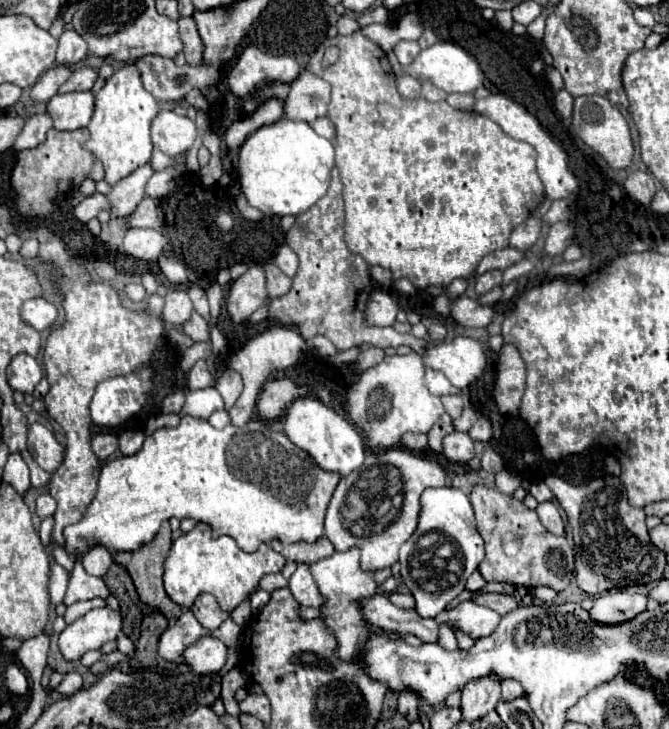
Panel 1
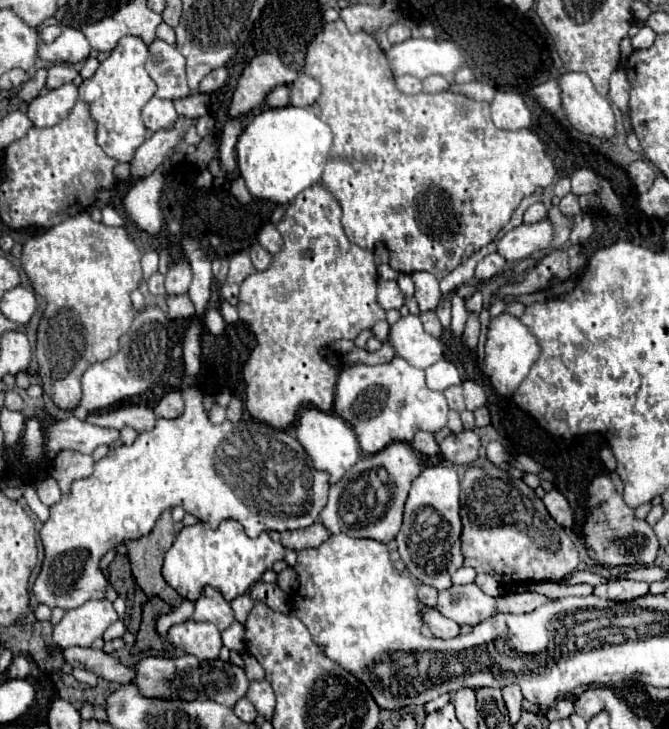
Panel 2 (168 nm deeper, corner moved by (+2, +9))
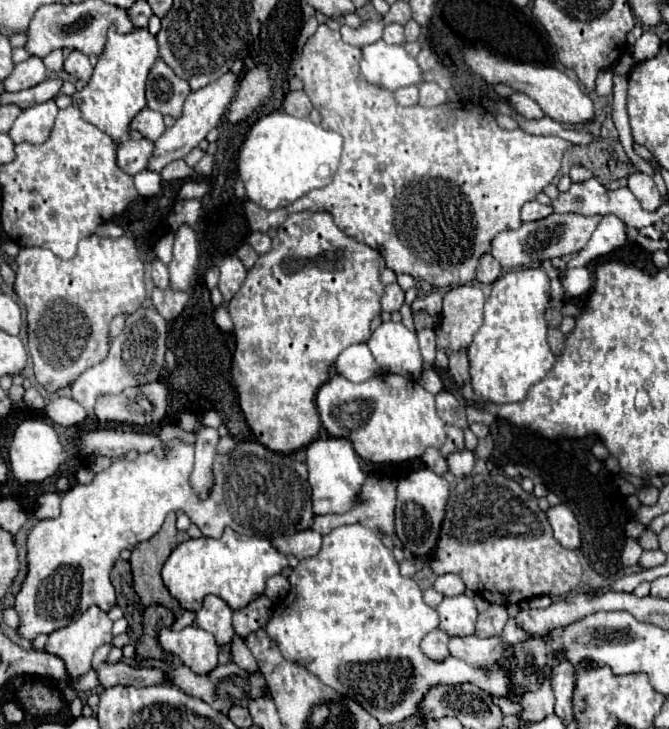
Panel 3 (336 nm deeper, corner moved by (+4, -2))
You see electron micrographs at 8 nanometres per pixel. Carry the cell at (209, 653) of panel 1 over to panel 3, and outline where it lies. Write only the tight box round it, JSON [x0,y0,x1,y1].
[160,626,218,674]

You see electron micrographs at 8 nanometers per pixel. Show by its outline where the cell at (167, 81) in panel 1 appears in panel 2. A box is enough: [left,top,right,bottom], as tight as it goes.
[146,39,190,99]

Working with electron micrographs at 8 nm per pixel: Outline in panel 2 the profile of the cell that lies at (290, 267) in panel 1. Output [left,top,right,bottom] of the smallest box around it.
[258,223,284,255]

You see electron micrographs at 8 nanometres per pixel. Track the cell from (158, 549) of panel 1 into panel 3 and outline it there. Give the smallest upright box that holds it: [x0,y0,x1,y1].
[130,512,182,616]

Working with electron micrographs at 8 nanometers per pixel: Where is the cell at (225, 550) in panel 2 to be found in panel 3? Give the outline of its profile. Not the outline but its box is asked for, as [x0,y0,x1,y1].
[162,528,286,612]

